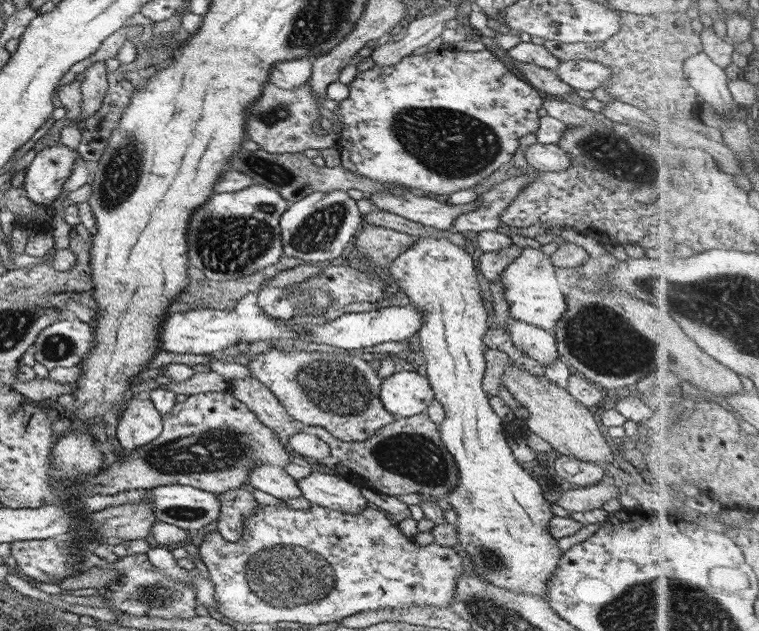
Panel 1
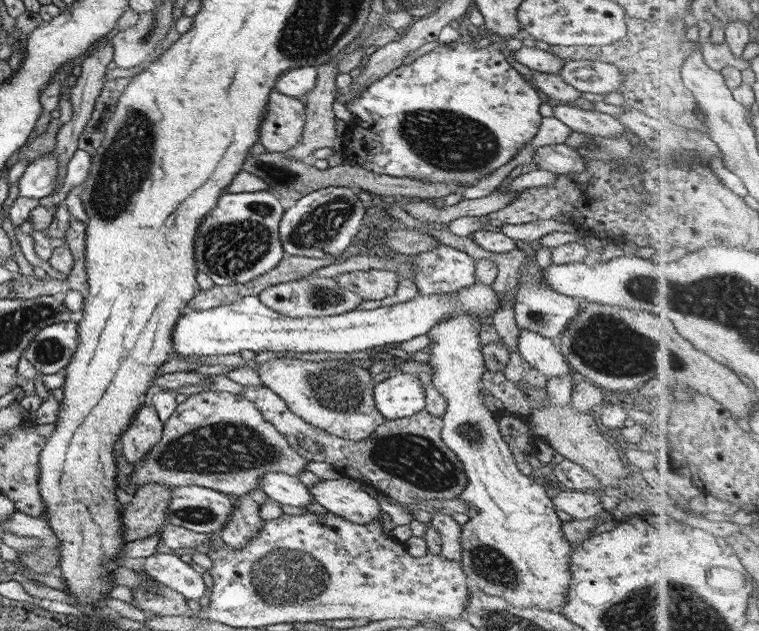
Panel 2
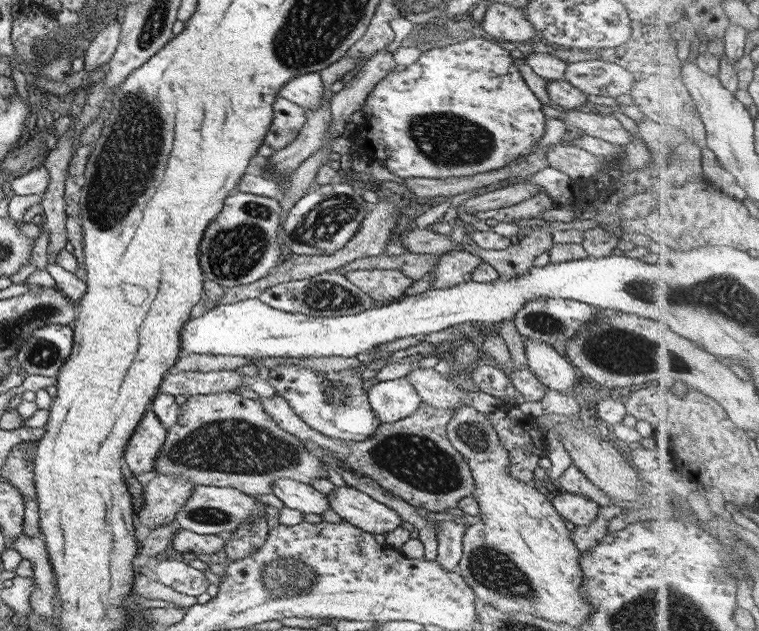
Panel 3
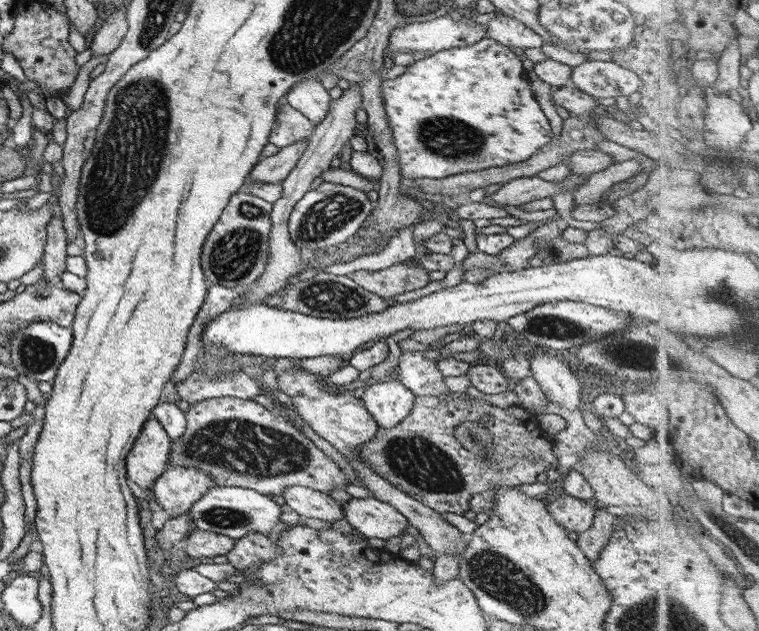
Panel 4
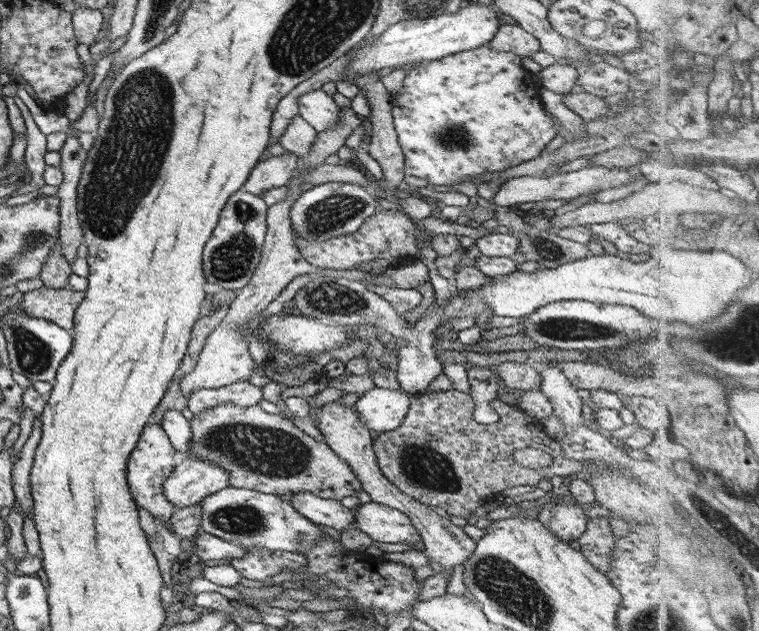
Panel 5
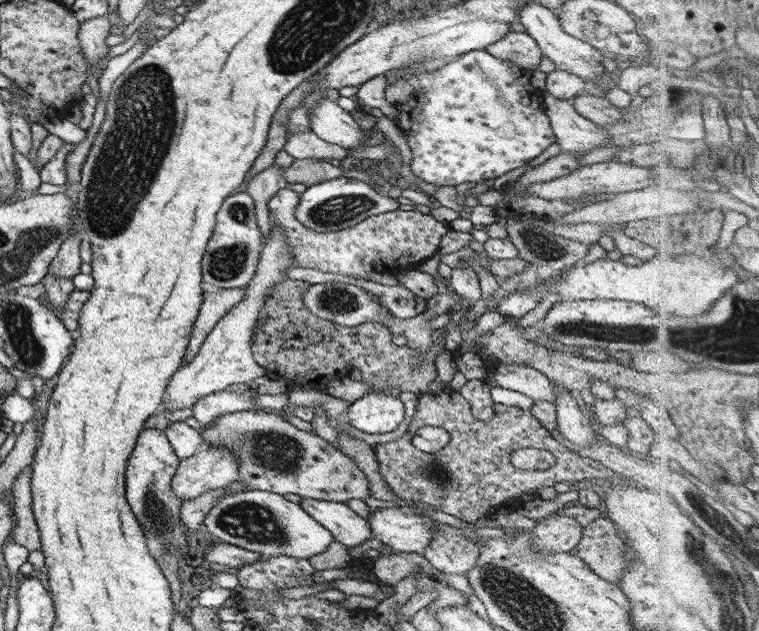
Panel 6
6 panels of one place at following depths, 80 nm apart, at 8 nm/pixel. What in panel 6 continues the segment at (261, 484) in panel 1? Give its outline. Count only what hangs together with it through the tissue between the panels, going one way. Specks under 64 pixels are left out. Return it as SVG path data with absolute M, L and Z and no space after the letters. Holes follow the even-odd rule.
M301 497L298 505L344 547L357 546L372 538L366 520L357 516L345 503Z

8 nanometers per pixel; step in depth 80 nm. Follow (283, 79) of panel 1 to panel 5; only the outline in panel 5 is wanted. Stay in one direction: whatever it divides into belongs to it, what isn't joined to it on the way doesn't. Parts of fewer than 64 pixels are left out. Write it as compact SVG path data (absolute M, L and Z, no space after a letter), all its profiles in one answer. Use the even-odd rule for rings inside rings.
M320 88L300 94L296 98L296 107L298 115L317 133L338 123L338 106Z

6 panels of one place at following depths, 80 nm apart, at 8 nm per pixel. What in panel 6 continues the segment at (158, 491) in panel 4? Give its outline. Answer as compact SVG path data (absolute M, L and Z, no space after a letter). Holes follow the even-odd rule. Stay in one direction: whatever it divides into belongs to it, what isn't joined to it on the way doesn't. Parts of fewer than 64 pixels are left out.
M203 445L191 456L178 461L170 484L179 501L191 500L208 490L228 486L238 478L238 460L223 446Z

